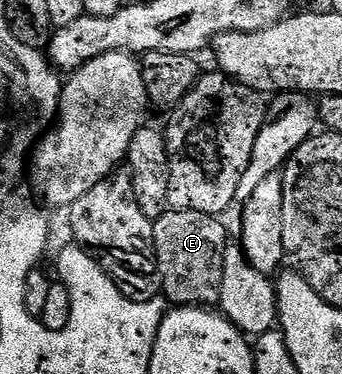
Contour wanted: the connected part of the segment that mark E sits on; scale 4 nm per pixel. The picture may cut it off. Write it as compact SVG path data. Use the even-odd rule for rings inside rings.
M171 208L154 221L157 274L162 278L165 300L171 306L218 305L224 283L224 251L228 244L226 229L218 221L221 220L213 213Z

